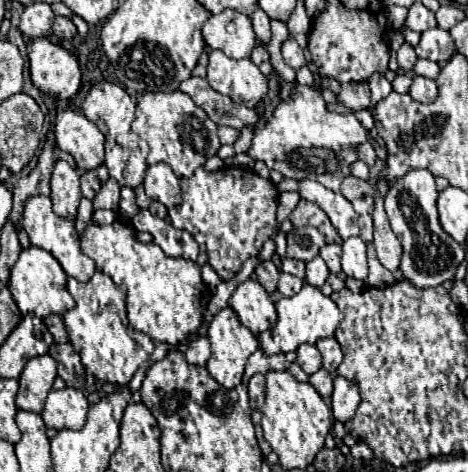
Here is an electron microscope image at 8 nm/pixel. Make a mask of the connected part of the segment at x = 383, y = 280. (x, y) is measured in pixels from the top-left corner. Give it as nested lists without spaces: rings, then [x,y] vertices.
[[[367,242],[367,262],[369,262],[369,278],[367,278],[369,286],[385,288],[385,286],[391,286],[395,282],[393,274],[379,264],[379,260],[375,256],[375,248],[371,242]]]

